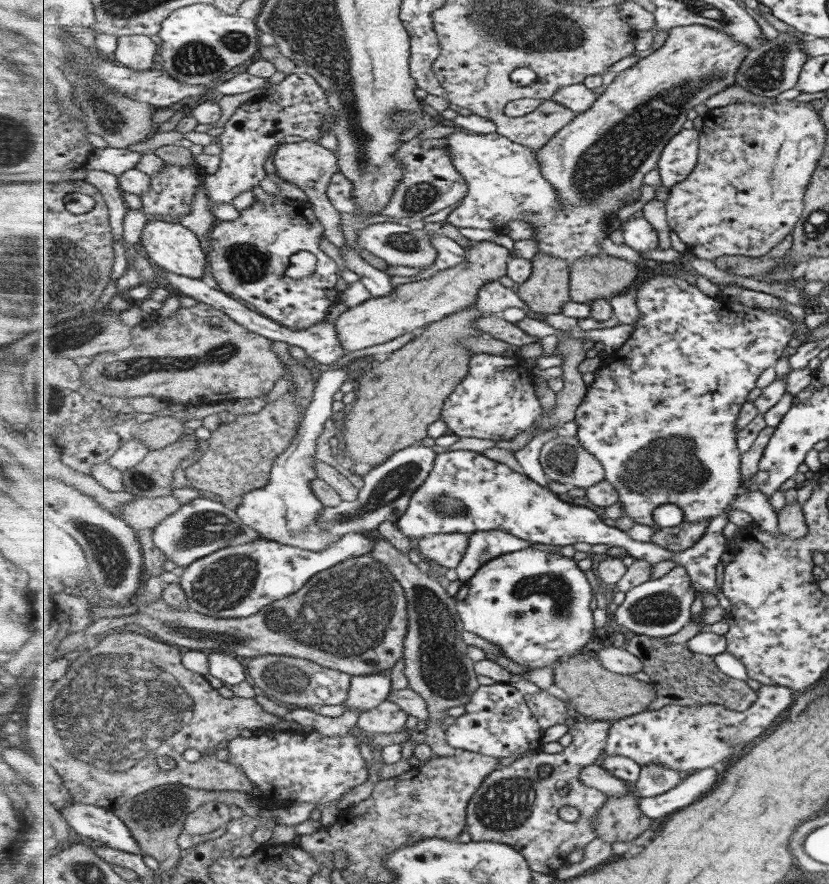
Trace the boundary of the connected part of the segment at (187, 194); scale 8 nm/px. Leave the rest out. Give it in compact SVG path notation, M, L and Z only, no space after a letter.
M168 163L157 175L152 176L151 189L142 196L143 210L148 214L162 214L164 217L188 216L194 210L194 198L200 190L205 172L198 164L191 167Z

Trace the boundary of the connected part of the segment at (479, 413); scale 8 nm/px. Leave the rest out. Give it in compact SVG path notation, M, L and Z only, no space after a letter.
M476 353L469 376L446 398L440 419L460 437L510 440L531 430L545 414L537 387L538 378L522 356Z

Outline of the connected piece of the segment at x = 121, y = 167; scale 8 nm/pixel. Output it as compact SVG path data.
M112 147L99 148L94 158L87 162L86 168L90 170L106 171L121 177L127 170L136 168L142 160L142 154L146 152L134 152L129 149L117 149Z

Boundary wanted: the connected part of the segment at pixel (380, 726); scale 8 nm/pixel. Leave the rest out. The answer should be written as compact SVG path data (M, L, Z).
M388 700L378 708L363 713L358 726L373 735L394 734L400 732L408 724L410 715L402 706Z

